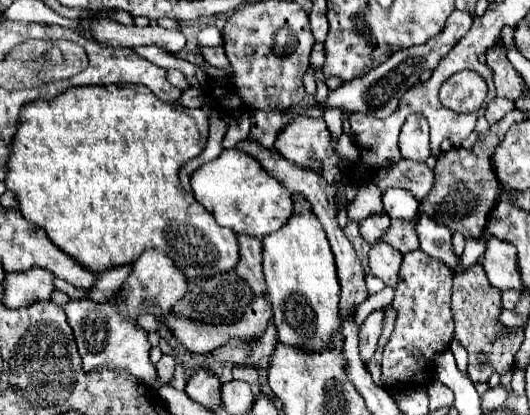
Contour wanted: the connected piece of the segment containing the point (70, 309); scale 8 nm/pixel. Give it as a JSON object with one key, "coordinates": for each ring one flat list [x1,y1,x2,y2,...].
{"coordinates":[[88,296,78,300,68,300,62,308,68,318,68,324,74,330,84,372,106,366,106,368,128,368,128,372,132,372,144,384,150,384,152,380,158,378,156,368,148,362,148,352,150,352,148,332,142,330,134,318,122,316,110,302,98,304,92,302]]}

